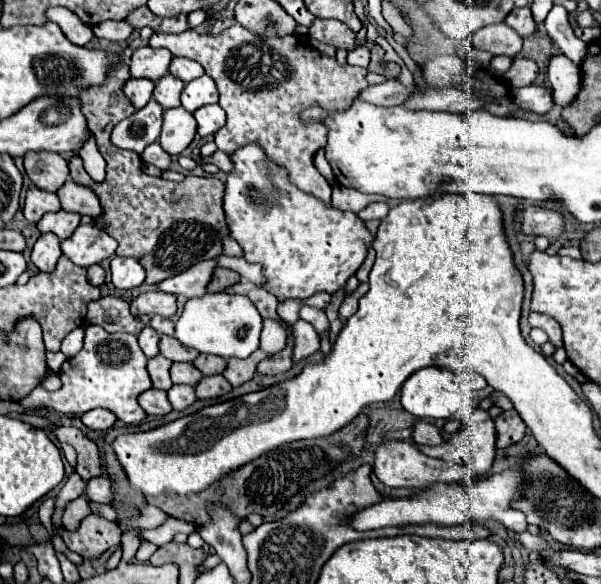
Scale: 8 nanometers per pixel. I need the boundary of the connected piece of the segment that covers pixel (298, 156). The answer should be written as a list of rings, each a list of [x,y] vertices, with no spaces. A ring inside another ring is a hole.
[[[233,24],[219,36],[201,36],[195,30],[185,30],[183,34],[153,34],[149,40],[151,48],[165,48],[173,56],[183,56],[189,60],[199,62],[205,68],[217,88],[219,88],[219,106],[227,112],[227,124],[215,132],[215,144],[221,152],[233,154],[247,144],[259,144],[265,150],[267,158],[285,168],[289,172],[289,182],[303,190],[309,196],[315,196],[323,204],[331,206],[331,186],[319,174],[313,164],[313,156],[319,148],[327,142],[327,126],[323,122],[303,122],[301,114],[311,108],[319,106],[323,112],[345,112],[359,90],[367,86],[365,74],[367,68],[353,68],[353,66],[339,66],[335,60],[335,48],[323,42],[315,42],[311,36],[287,36],[287,38],[257,38],[249,30],[239,24]]]

